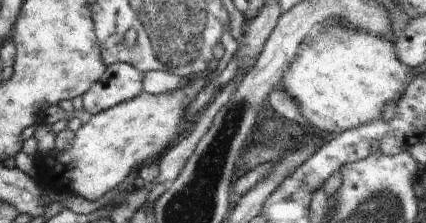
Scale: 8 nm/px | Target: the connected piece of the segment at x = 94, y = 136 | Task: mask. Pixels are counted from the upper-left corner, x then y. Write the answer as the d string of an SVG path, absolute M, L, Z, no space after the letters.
M228 26L220 37L225 54L218 61L214 71L196 77L190 85L176 88L170 93L154 95L143 91L131 100L94 114L76 131L70 149L60 151L54 147L47 156L36 158L34 155L37 171L34 179L38 185L49 191L67 192L96 201L108 191L118 187L135 169L134 167L139 167L138 165L142 165L146 159L160 155L182 133L186 122L183 118L188 104L205 88L209 78L214 80L220 76L238 50L239 41L233 38L230 31L231 28Z

